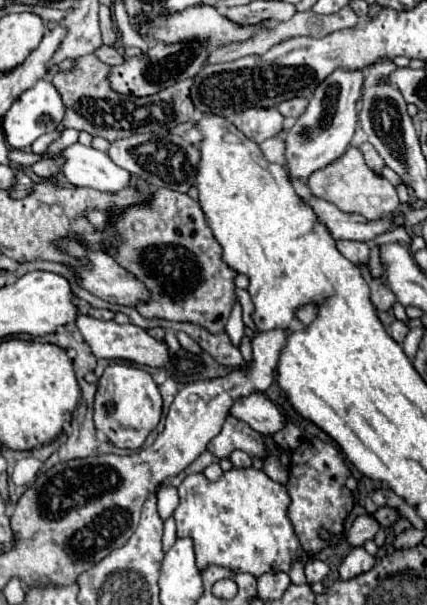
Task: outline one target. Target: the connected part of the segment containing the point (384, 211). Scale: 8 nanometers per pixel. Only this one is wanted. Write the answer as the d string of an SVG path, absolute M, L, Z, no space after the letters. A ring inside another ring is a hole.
M349 146L343 158L313 172L307 180L307 184L309 184L309 190L313 196L335 204L339 210L343 210L347 214L361 214L371 222L375 218L391 218L393 224L401 226L404 223L404 213L409 209L409 204L399 202L395 186L387 178L375 174L365 164L365 158L357 146Z

